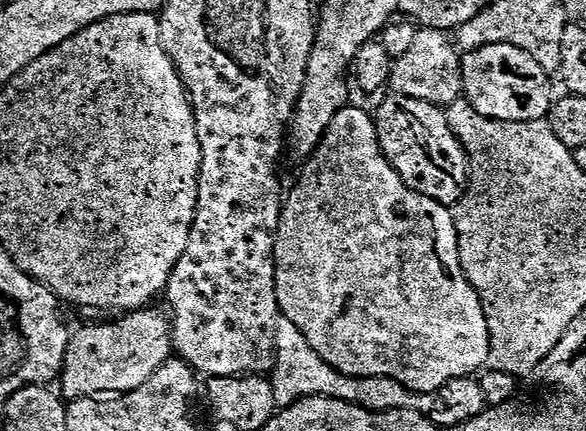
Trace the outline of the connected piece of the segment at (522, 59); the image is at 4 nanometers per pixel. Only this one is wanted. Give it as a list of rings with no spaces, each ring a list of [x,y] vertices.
[[[486,45],[471,53],[463,53],[463,97],[478,111],[494,121],[542,121],[551,111],[552,78],[541,71],[541,63],[533,55],[525,55],[512,45]]]

